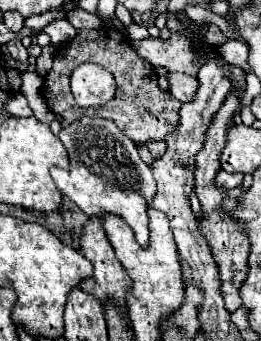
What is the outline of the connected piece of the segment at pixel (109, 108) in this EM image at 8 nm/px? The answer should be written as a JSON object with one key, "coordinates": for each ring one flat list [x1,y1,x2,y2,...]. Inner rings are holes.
{"coordinates":[[111,27,109,29,95,29,95,31,83,29,83,41,81,41,79,47,63,45,59,49,59,55,55,55,55,59,53,59,53,71,47,73,45,85,43,85,43,89,47,89,47,93,43,93,45,103,53,113,63,115,65,111,77,109,75,101,73,101,73,95,69,91,69,77,71,77,73,69,81,63,105,65,105,69,117,81,117,95,111,103,107,103,103,107,81,111,81,113,113,119,115,125,123,133,127,133,127,137,131,137,137,145,147,143,147,141,155,141,155,139,165,141,165,137,175,131,175,127,179,125,181,103,175,101,175,97,171,97,169,91,163,91,159,87,157,73,153,71,153,67,147,61,143,61,141,57,137,57,129,39,121,31,111,29],[51,89,53,89,53,93,51,93]]}

